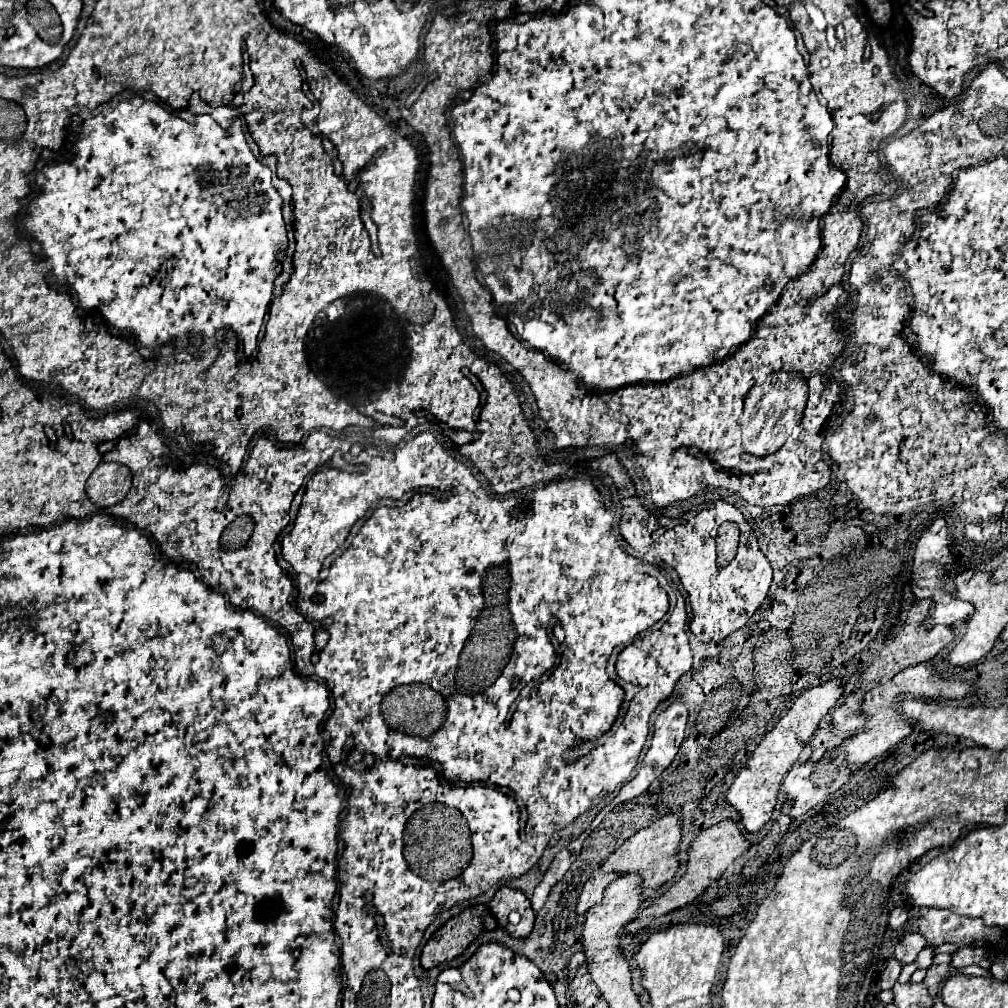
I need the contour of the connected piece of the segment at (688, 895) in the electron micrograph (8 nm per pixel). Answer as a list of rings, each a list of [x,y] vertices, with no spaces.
[[[724,820],[724,822],[720,822],[720,824],[714,824],[714,826],[706,828],[706,830],[702,830],[702,832],[696,836],[696,840],[690,844],[690,848],[688,848],[688,860],[686,860],[686,872],[684,872],[684,876],[682,876],[678,882],[674,882],[674,886],[670,886],[670,888],[668,888],[660,898],[656,898],[648,908],[644,908],[644,910],[640,912],[640,916],[626,926],[626,932],[628,932],[628,934],[634,934],[634,932],[638,932],[640,928],[648,926],[652,918],[662,916],[662,914],[668,914],[668,912],[672,912],[672,910],[676,910],[676,908],[682,908],[682,906],[690,904],[696,896],[700,896],[700,894],[708,888],[708,884],[710,884],[712,880],[716,880],[716,878],[718,878],[738,856],[742,856],[746,850],[748,850],[748,842],[746,842],[746,838],[740,834],[738,826],[736,826],[732,820]]]

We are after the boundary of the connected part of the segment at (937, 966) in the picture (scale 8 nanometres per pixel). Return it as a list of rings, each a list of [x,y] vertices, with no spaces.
[[[936,954],[934,960],[936,962],[928,968],[926,978],[924,978],[930,996],[936,996],[940,992],[942,980],[948,976],[948,970],[950,970],[950,954]]]

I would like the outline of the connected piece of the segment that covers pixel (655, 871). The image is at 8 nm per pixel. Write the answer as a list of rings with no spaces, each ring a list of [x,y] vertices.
[[[674,814],[662,816],[652,826],[648,826],[648,828],[636,832],[632,838],[628,838],[618,850],[614,850],[606,858],[606,862],[600,868],[606,868],[606,870],[618,872],[618,874],[640,874],[642,890],[654,890],[654,888],[666,884],[668,880],[674,878],[676,868],[678,868],[676,850],[680,844],[680,822],[682,820]]]

